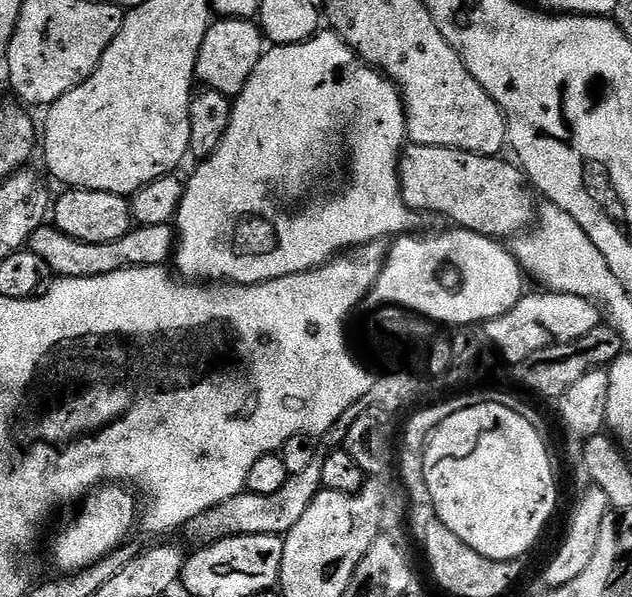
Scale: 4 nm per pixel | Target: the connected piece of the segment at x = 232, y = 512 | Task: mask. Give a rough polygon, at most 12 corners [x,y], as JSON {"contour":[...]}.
{"contour":[[320,465],[282,491],[245,491],[190,519],[203,547],[227,537],[289,533],[321,493]]}

